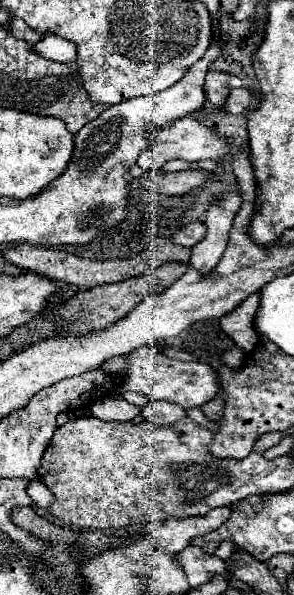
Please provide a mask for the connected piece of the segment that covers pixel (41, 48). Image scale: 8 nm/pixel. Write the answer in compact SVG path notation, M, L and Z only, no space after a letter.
M46 35L32 45L32 51L56 63L72 63L76 47L72 47L72 43L68 43L66 39L60 39L56 35Z

